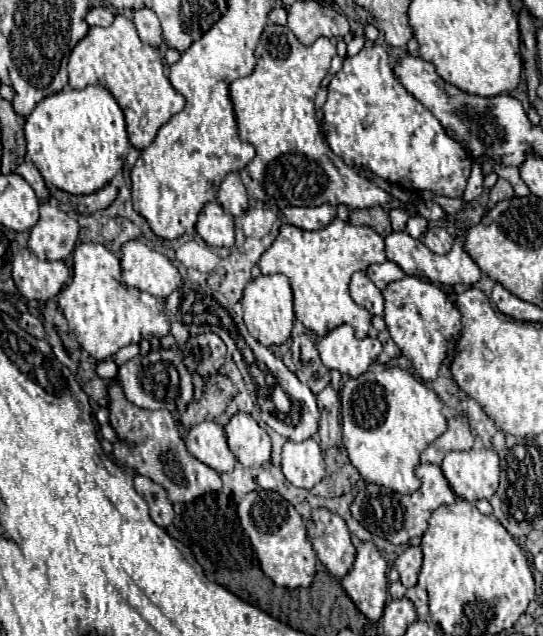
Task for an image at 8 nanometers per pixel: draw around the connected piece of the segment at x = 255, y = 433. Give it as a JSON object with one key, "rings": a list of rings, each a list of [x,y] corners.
{"rings":[[[238,412],[226,424],[228,446],[240,464],[248,468],[260,468],[270,462],[270,436],[256,420],[244,412]]]}

